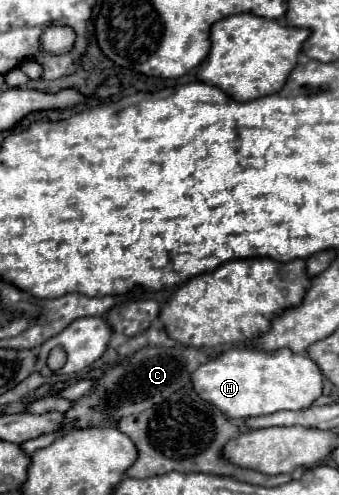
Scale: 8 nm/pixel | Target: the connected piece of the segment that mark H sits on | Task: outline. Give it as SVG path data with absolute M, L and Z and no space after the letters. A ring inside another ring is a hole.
M233 346L195 370L193 388L203 400L223 410L227 418L251 418L279 410L307 410L323 392L323 374L307 354L295 354L287 348L261 352Z

